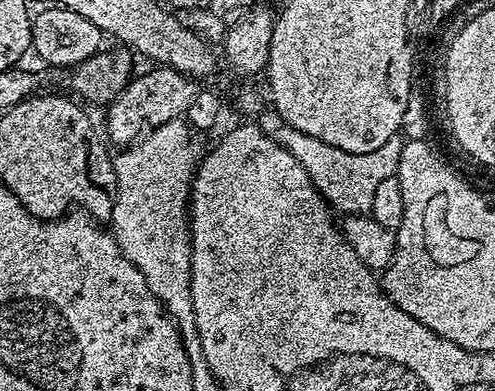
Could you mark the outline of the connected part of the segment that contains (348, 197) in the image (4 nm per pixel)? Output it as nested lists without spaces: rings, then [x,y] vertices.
[[[282,126],[280,130],[275,135],[277,142],[292,153],[303,165],[303,169],[307,169],[307,175],[330,208],[348,215],[369,214],[377,186],[382,181],[387,181],[387,177],[397,174],[399,153],[403,153],[405,144],[405,139],[400,134],[395,134],[391,141],[387,141],[387,145],[379,145],[379,149],[374,149],[371,153],[347,153],[347,149],[319,141],[319,137],[307,137],[307,133],[299,133],[299,129]]]

